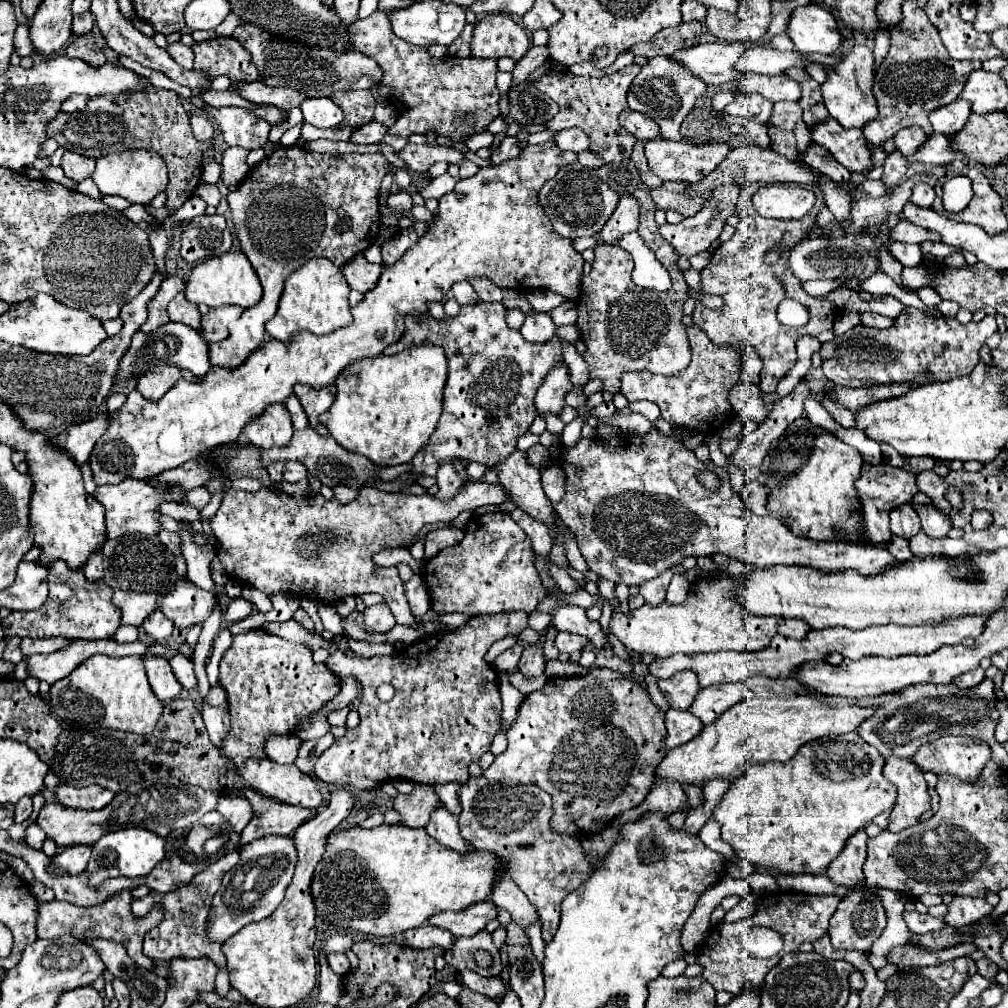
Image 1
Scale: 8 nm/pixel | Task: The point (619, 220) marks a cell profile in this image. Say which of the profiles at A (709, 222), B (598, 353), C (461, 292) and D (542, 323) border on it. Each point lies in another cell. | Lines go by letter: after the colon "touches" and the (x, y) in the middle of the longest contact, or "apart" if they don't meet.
A: apart
B: touches (638, 209)
C: apart
D: apart

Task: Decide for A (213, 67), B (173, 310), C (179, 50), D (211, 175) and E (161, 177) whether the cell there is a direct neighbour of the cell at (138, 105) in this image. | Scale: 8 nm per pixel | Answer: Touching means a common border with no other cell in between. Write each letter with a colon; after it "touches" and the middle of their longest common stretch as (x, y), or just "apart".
A: apart
B: apart
C: apart
D: touches (201, 171)
E: touches (143, 148)

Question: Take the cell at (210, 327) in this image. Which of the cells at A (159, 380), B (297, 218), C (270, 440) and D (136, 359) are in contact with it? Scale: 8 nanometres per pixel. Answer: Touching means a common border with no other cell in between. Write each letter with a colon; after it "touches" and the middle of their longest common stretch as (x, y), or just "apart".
A: apart
B: touches (228, 330)
C: apart
D: touches (203, 337)

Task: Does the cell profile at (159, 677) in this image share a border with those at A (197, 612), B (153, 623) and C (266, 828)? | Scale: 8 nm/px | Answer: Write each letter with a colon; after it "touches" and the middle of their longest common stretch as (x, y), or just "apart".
A: apart
B: apart
C: apart

